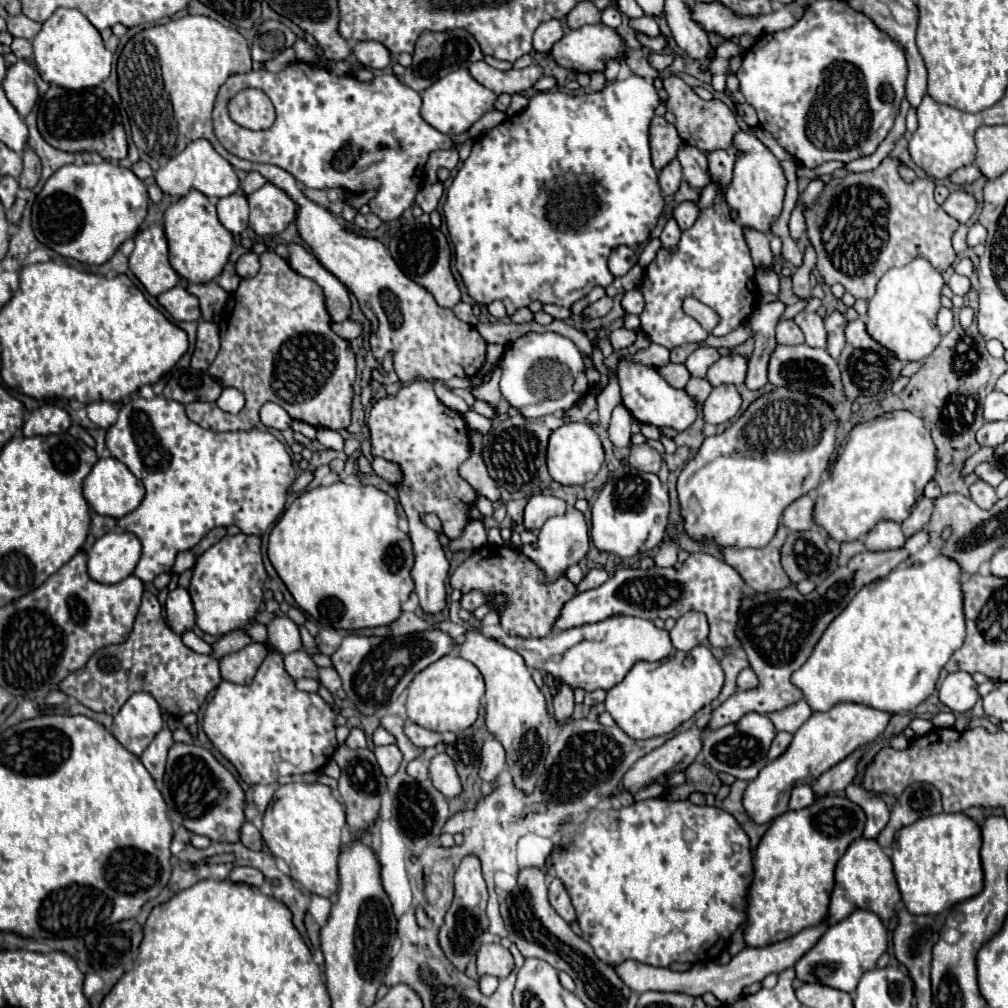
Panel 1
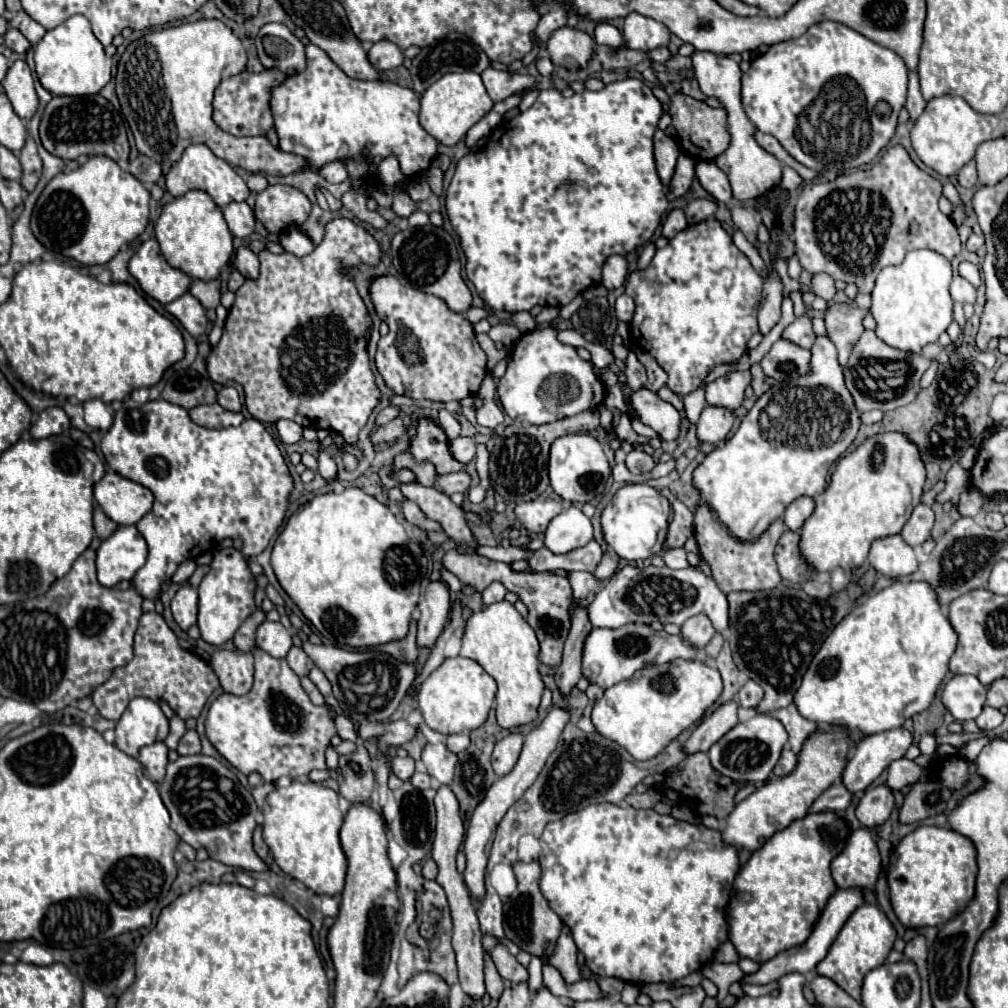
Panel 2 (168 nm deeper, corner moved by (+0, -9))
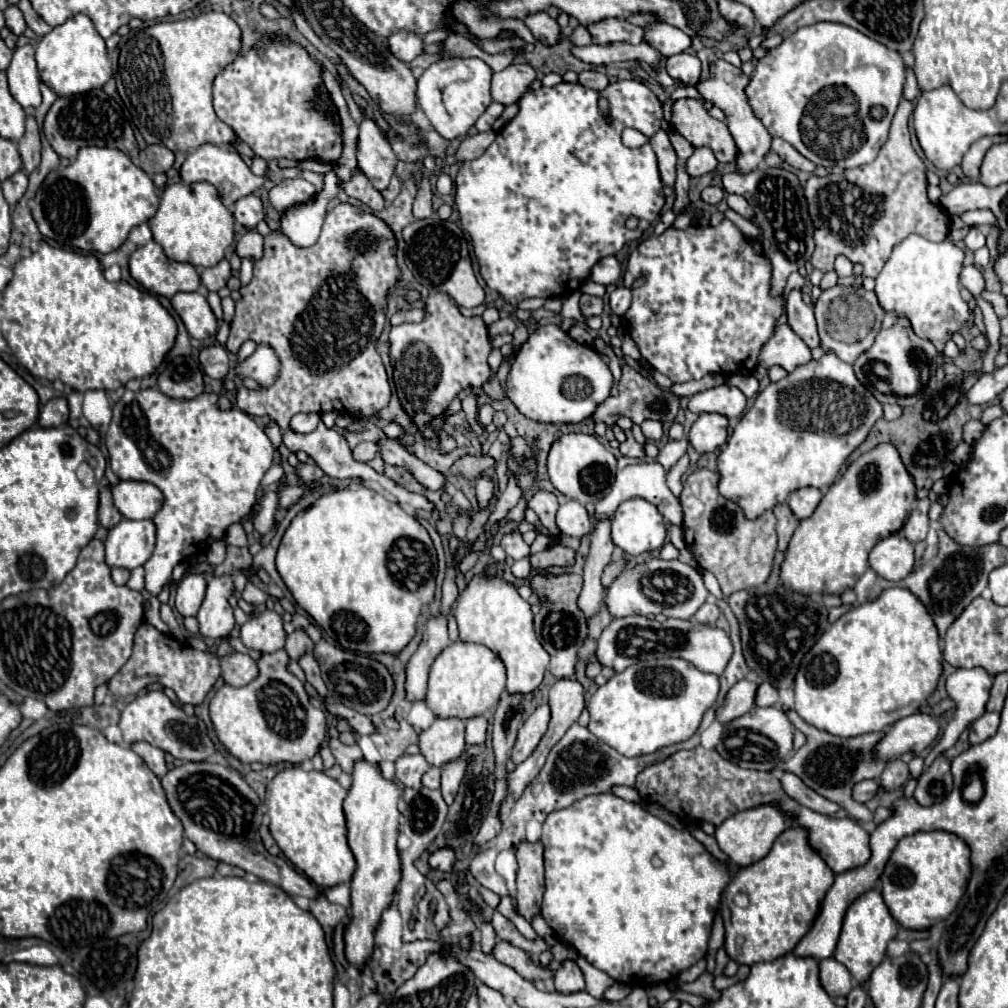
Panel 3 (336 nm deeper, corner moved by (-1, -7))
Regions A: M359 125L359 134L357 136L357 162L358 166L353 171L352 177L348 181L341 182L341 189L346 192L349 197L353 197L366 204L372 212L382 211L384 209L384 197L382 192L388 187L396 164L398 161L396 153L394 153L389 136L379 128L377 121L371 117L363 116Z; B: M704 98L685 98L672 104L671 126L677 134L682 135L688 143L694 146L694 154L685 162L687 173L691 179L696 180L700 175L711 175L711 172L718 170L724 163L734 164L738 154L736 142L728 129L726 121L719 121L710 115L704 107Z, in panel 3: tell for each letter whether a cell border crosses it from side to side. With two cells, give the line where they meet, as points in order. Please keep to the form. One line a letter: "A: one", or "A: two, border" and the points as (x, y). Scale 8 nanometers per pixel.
A: two, border (357, 168), (369, 179), (380, 191)
B: two, border (695, 148), (707, 146), (720, 165)

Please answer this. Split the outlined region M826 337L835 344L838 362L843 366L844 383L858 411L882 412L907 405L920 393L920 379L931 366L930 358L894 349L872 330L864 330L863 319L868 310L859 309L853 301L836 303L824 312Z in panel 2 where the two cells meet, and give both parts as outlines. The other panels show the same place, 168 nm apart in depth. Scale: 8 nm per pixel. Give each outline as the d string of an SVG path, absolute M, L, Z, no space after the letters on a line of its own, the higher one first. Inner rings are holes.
M848 301L831 305L824 313L826 337L835 344L838 362L843 367L847 366L852 345L861 337L864 331L862 322L869 311L859 309L853 301Z
M864 330L852 345L847 366L842 368L844 383L858 411L882 412L907 405L920 393L920 379L931 366L930 358L894 349L885 344L872 330Z

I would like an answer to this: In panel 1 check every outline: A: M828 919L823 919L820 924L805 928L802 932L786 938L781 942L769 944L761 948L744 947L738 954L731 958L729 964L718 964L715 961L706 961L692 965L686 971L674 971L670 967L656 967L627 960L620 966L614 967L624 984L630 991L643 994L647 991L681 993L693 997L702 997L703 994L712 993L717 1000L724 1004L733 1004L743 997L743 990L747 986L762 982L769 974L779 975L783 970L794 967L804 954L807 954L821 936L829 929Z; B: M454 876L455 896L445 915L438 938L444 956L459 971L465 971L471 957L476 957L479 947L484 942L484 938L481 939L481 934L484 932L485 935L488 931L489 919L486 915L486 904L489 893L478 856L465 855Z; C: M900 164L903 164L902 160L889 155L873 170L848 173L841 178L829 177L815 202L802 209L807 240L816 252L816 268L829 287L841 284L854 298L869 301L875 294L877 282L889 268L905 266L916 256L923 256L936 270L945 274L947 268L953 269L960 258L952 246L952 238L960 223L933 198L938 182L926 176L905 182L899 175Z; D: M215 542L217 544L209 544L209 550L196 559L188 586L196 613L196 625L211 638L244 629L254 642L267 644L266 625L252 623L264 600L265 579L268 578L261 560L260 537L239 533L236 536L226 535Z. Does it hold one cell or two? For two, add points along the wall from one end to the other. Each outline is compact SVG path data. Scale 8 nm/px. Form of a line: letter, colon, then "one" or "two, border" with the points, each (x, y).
A: one
B: one
C: one
D: one

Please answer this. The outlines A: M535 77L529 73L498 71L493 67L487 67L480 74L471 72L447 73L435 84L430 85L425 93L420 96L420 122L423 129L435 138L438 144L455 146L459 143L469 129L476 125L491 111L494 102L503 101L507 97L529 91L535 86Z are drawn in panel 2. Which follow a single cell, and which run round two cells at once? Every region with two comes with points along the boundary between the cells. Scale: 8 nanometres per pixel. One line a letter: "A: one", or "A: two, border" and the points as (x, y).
A: two, border (480, 73), (484, 89), (493, 102)

